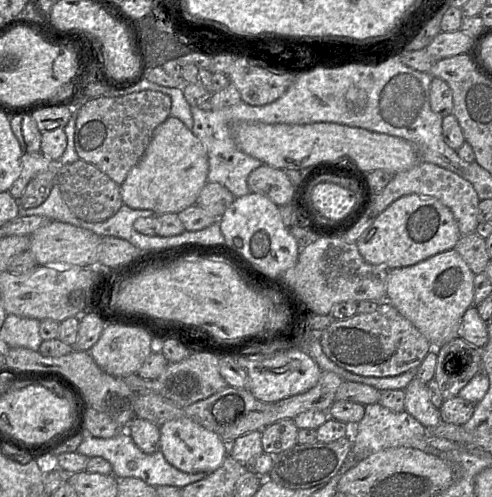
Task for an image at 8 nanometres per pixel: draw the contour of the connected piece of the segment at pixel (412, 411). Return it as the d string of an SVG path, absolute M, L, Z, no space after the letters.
M417 377L413 378L407 387L405 392L405 411L416 418L425 427L435 427L441 421L440 408L436 408L430 400L428 385L423 383Z

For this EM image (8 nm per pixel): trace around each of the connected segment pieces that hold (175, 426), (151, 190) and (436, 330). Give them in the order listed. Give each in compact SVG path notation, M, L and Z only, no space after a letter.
M189 418L167 421L159 427L159 430L159 451L163 453L169 464L183 472L209 474L217 470L227 457L225 442L215 432Z
M169 116L154 130L144 155L120 185L123 204L133 209L152 210L155 214L179 213L196 204L207 183L208 171L209 160L205 146L180 119Z
M447 250L411 266L388 270L386 300L407 318L434 348L459 337L466 310L473 305L475 274L461 255Z

